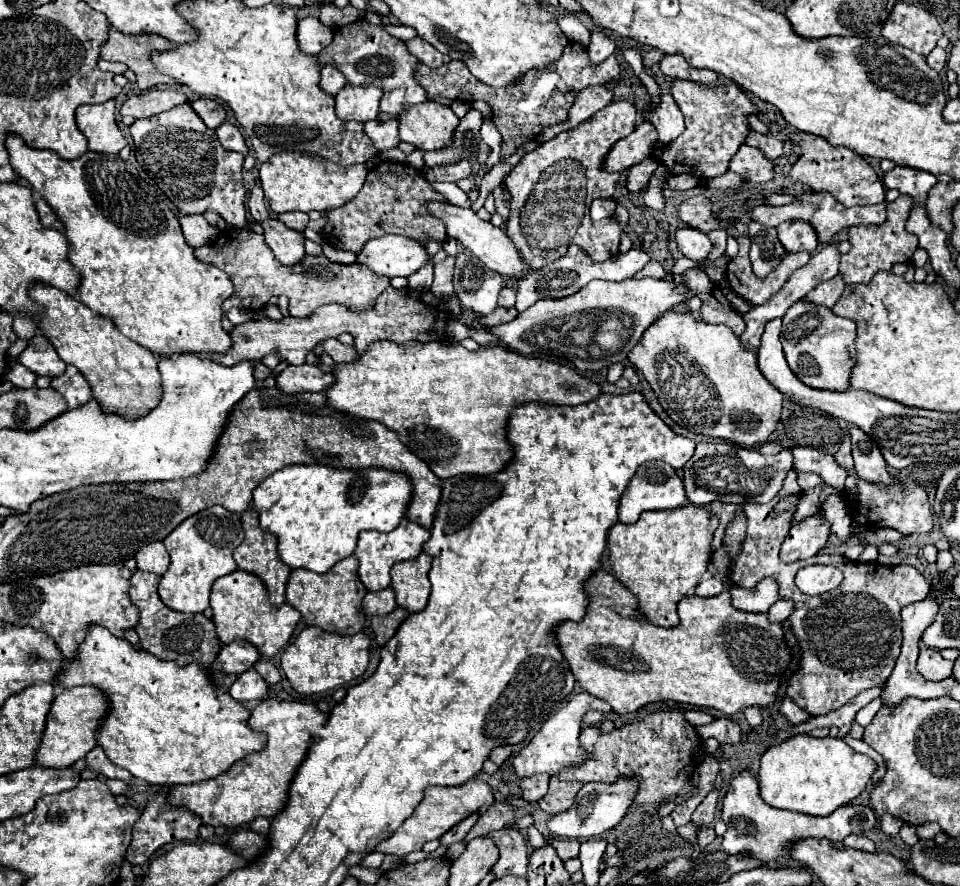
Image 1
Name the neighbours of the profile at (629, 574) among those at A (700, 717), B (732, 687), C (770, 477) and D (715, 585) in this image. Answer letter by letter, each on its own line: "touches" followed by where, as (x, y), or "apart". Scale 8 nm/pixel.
A: apart
B: touches (641, 611)
C: touches (697, 505)
D: touches (699, 582)

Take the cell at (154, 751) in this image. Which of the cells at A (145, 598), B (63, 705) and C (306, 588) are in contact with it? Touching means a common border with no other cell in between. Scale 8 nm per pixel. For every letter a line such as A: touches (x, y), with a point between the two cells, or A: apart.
A: touches (175, 662)
B: touches (105, 701)
C: apart

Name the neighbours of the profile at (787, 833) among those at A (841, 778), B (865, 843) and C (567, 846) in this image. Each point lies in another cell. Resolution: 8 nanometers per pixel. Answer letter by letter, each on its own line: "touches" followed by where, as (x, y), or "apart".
A: touches (791, 810)
B: touches (851, 834)
C: apart

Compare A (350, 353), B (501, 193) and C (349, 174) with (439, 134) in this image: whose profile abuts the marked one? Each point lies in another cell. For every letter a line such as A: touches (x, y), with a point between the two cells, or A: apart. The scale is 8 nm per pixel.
A: apart
B: apart
C: apart

